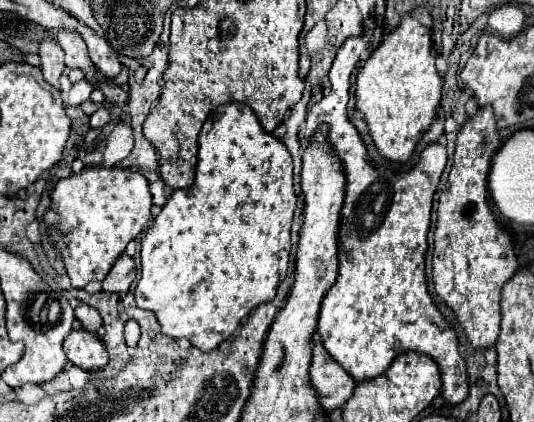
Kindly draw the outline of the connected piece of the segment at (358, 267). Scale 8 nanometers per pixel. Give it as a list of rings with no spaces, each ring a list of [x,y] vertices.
[[[365,30],[359,38],[345,40],[345,44],[337,50],[337,58],[329,72],[331,92],[311,108],[327,124],[327,130],[329,130],[327,142],[335,152],[335,156],[341,160],[345,182],[347,182],[343,210],[341,210],[341,226],[339,226],[339,276],[337,276],[337,282],[329,288],[327,296],[323,298],[321,314],[317,322],[317,334],[329,358],[333,358],[333,362],[337,362],[343,370],[347,370],[347,374],[353,376],[355,382],[365,382],[365,380],[377,378],[379,374],[385,374],[385,370],[391,366],[391,362],[399,354],[405,354],[411,350],[433,358],[441,372],[441,382],[443,382],[441,394],[447,404],[455,406],[455,404],[461,404],[469,392],[467,368],[465,368],[465,360],[459,354],[457,334],[435,308],[425,284],[425,252],[427,252],[427,232],[429,232],[429,220],[431,220],[433,194],[439,186],[441,172],[447,162],[447,154],[443,144],[439,142],[431,144],[421,152],[419,164],[403,174],[395,174],[385,168],[381,172],[371,164],[367,150],[361,142],[361,136],[355,130],[355,126],[349,122],[345,112],[347,100],[349,100],[349,76],[355,64],[359,62],[361,52],[369,48],[371,42],[373,42],[373,30]]]

